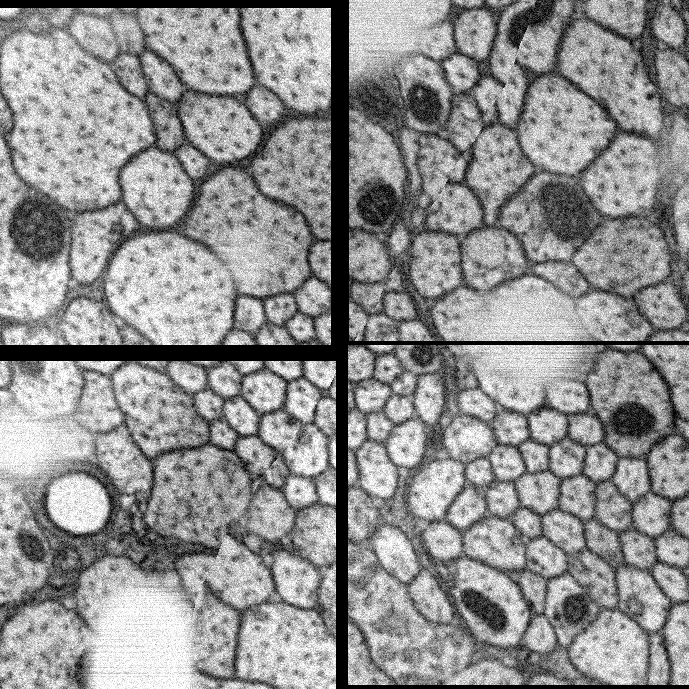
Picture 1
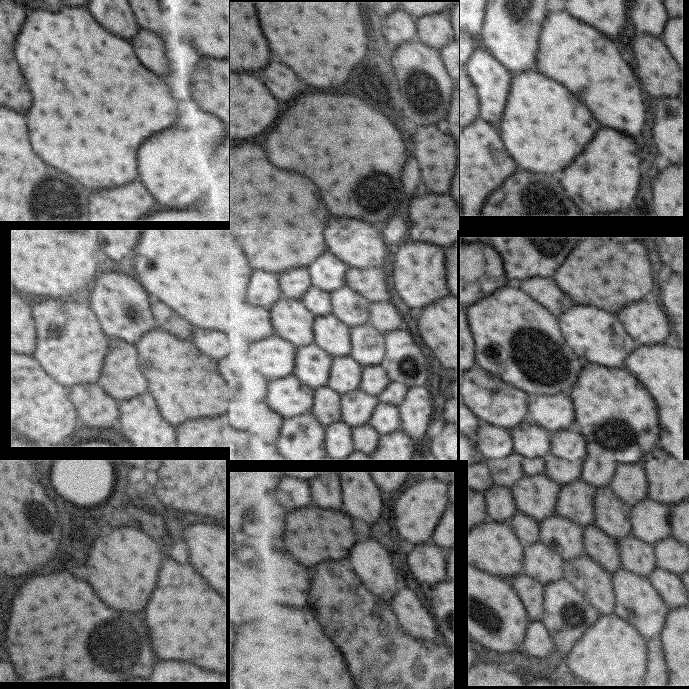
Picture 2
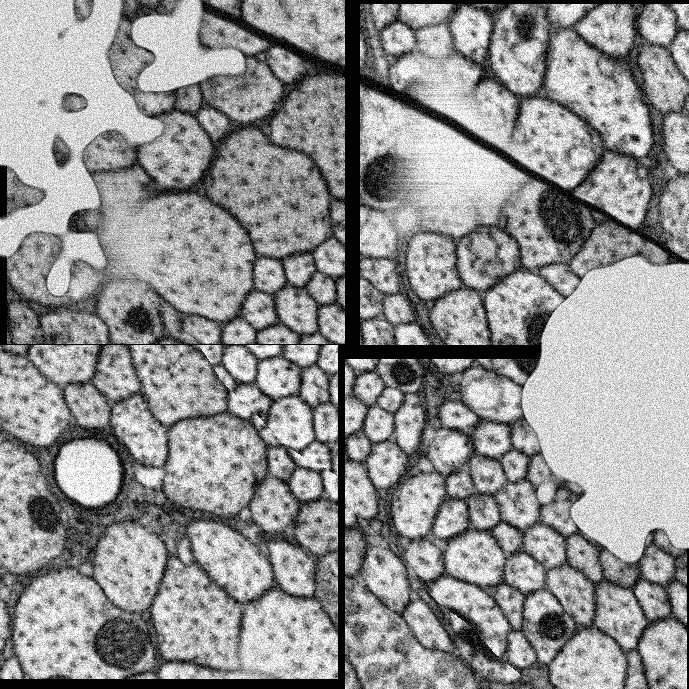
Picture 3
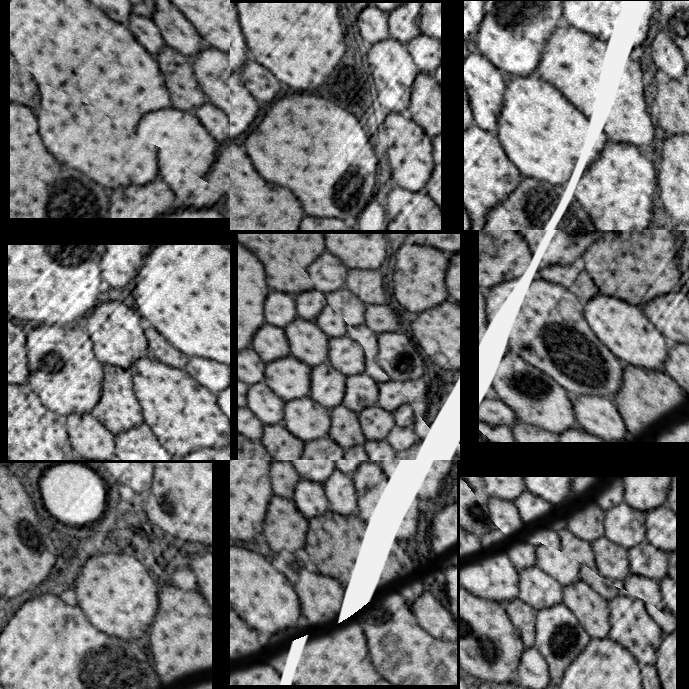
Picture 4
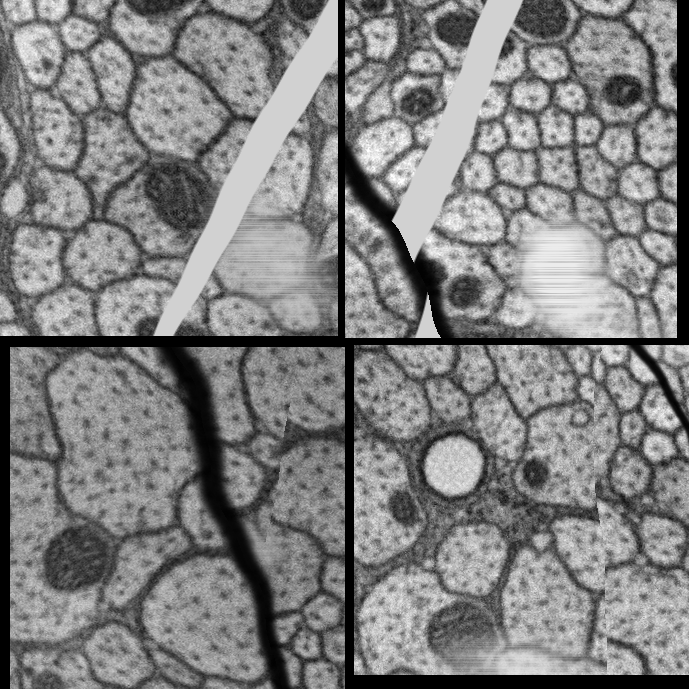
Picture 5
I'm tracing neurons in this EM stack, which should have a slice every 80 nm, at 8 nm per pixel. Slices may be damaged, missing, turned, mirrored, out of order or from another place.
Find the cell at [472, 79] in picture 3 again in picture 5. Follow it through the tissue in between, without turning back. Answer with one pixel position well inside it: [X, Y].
[78, 33]

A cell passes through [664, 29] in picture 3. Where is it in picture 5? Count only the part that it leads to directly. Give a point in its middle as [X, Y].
[293, 43]

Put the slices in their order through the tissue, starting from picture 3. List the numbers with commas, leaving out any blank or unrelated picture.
3, 2, 1, 4, 5

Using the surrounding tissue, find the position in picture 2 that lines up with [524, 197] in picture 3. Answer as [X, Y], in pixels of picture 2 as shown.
[506, 193]

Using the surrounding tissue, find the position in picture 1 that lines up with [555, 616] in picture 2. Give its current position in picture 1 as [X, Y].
[557, 609]

